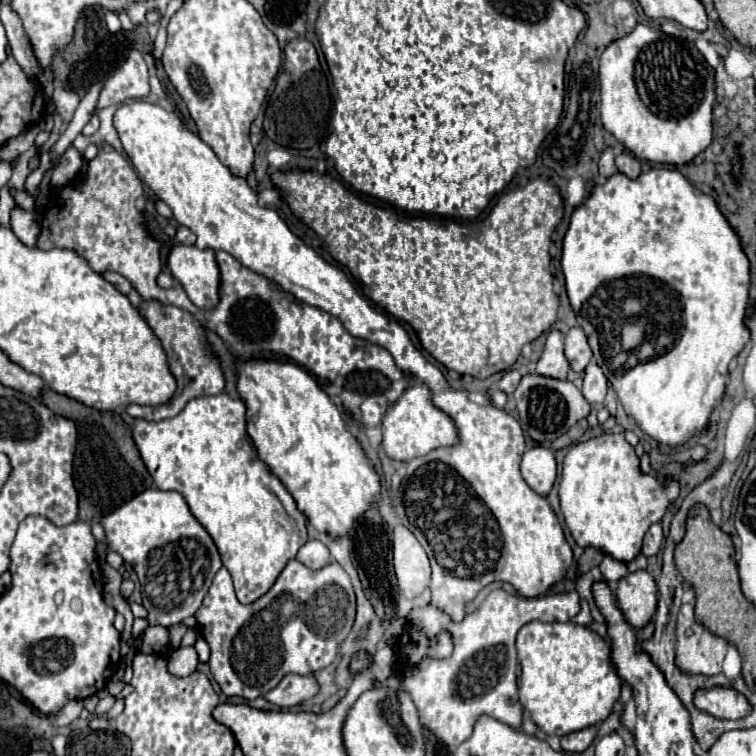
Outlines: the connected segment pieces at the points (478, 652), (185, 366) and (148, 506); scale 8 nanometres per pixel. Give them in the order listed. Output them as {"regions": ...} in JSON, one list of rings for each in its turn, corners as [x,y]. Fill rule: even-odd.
{"regions":[[[[504,589],[492,591],[482,605],[466,613],[462,621],[450,621],[442,609],[434,605],[416,607],[406,615],[406,623],[414,623],[428,639],[430,645],[446,631],[454,639],[454,655],[450,659],[424,657],[412,675],[404,679],[404,689],[410,691],[418,707],[420,721],[450,749],[466,741],[474,729],[474,721],[490,715],[512,729],[522,727],[522,705],[516,687],[516,633],[530,621],[554,623],[570,621],[580,611],[580,597],[576,591],[564,595],[542,595],[534,599],[510,595]]],[[[142,301],[140,313],[148,321],[148,325],[156,333],[156,337],[162,341],[164,351],[170,361],[170,369],[178,381],[178,389],[167,403],[168,418],[180,413],[182,407],[186,405],[186,401],[190,401],[190,397],[218,395],[224,389],[224,375],[218,367],[218,361],[206,351],[204,331],[200,327],[200,323],[194,319],[194,315],[190,315],[188,311],[182,311],[174,305],[162,305],[158,301]]],[[[150,487],[106,515],[102,525],[108,547],[120,553],[138,575],[150,625],[178,625],[200,609],[222,563],[212,537],[190,513],[180,493]]]]}

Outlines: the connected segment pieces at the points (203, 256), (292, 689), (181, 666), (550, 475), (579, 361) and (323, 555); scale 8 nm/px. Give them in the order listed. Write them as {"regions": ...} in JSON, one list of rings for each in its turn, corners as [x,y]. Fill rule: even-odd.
{"regions":[[[[174,245],[168,255],[168,267],[196,307],[206,311],[218,305],[220,269],[212,249],[200,251],[196,245]]],[[[290,673],[264,697],[282,709],[290,709],[290,707],[296,707],[296,705],[312,699],[318,693],[318,689],[320,689],[318,681],[312,675]]],[[[182,647],[172,651],[168,657],[168,669],[174,673],[174,677],[188,677],[198,665],[198,655],[192,647]]],[[[532,447],[522,457],[522,477],[540,495],[548,495],[556,481],[554,451],[546,447]]],[[[574,327],[566,333],[564,339],[564,351],[566,351],[566,359],[570,361],[570,367],[580,373],[586,369],[586,365],[592,361],[592,349],[588,345],[586,333],[580,327]]],[[[308,541],[296,555],[300,563],[304,563],[308,569],[322,569],[330,561],[330,551],[320,541]]]]}

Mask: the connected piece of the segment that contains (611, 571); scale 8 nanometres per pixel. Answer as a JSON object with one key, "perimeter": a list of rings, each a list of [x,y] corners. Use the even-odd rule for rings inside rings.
{"perimeter":[[[606,555],[606,557],[602,559],[602,563],[600,563],[600,571],[602,571],[602,575],[604,575],[604,579],[606,579],[608,583],[618,583],[622,577],[628,575],[626,565],[624,565],[622,561],[612,559],[610,555]]]}

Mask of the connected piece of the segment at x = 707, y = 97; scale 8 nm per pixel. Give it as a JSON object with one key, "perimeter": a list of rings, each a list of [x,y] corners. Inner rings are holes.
{"perimeter":[[[638,25],[630,35],[614,41],[600,57],[600,119],[604,127],[640,161],[660,165],[686,165],[712,141],[714,69],[706,63],[692,39],[668,37],[648,25]]]}

